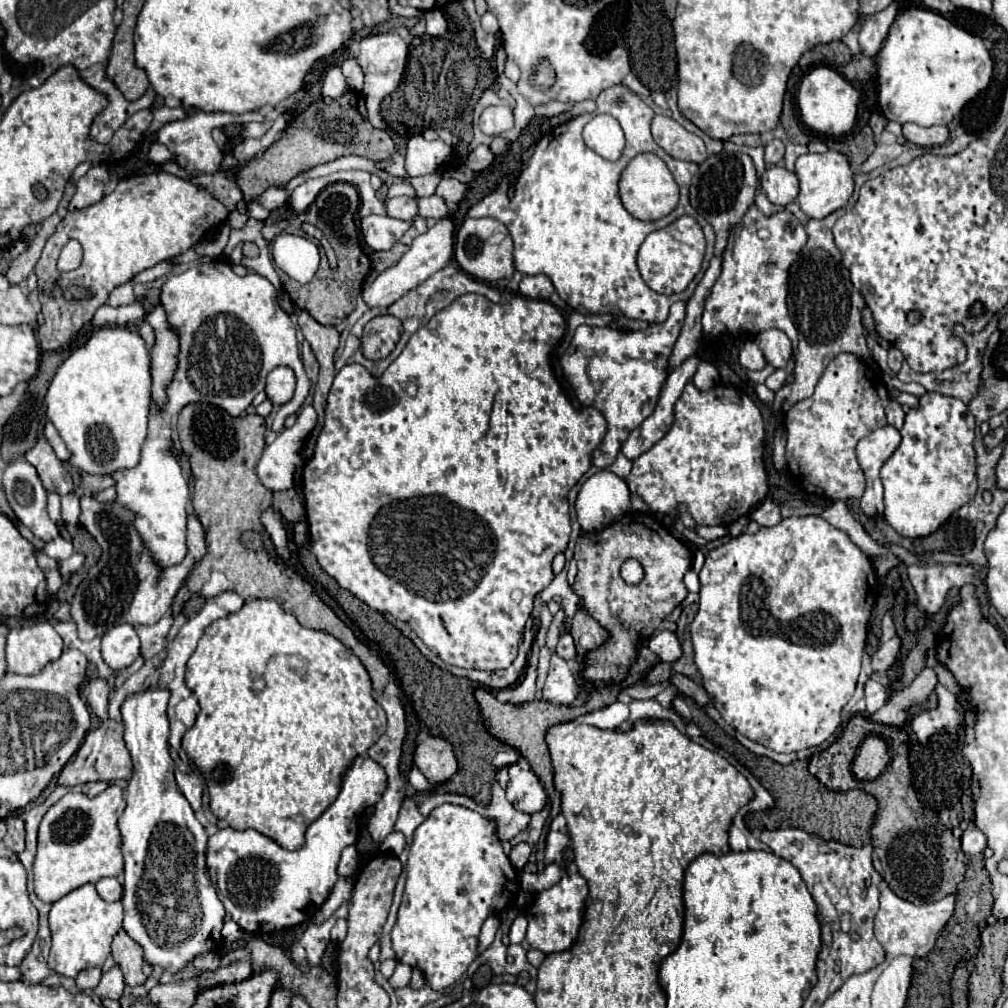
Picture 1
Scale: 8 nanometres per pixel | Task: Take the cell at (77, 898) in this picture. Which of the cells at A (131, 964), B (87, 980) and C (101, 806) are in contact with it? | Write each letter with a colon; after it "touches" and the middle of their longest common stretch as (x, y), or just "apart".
A: touches (112, 939)
B: touches (85, 969)
C: touches (71, 891)

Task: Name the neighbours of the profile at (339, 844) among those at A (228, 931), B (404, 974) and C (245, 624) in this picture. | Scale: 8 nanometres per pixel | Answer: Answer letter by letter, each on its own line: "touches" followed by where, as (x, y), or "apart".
A: touches (238, 924)
B: apart
C: touches (309, 824)

